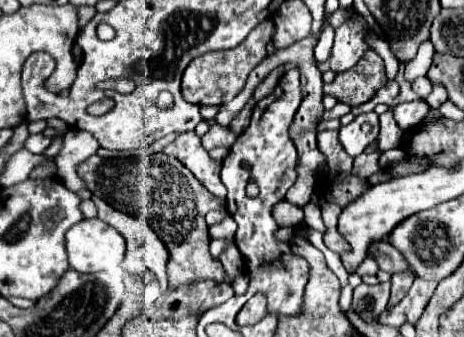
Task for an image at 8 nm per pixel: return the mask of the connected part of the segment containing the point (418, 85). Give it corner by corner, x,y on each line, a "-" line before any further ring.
417,77
417,79
411,83
411,87
413,87
413,91
415,91
421,99
425,99
425,97
431,93
429,77

